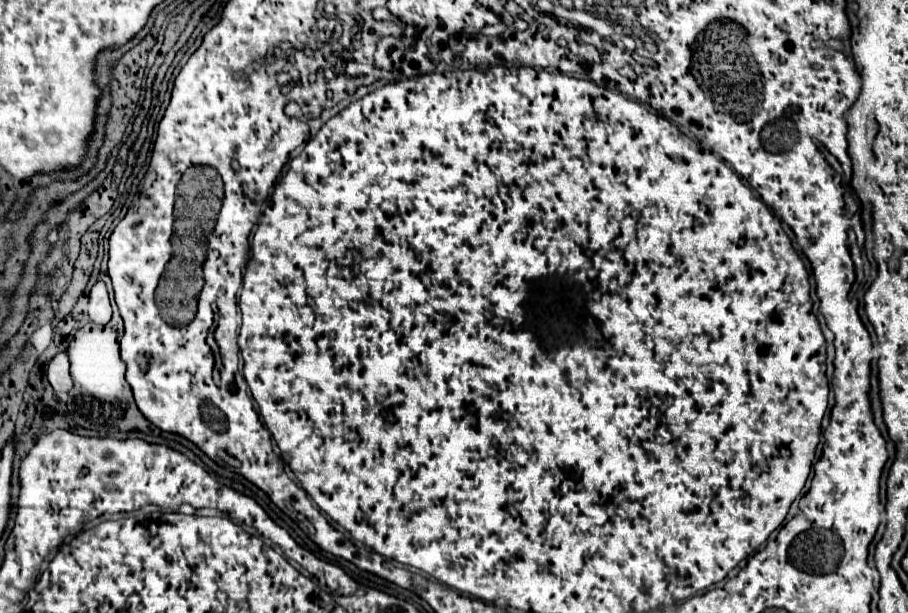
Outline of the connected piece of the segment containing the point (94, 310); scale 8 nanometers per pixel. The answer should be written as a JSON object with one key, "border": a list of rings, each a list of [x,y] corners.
{"border":[[[98,280],[92,290],[90,290],[90,308],[88,308],[88,314],[90,314],[90,320],[96,322],[96,324],[106,324],[112,316],[112,308],[110,308],[110,300],[108,300],[108,290],[106,290],[106,284],[104,280]]]}

